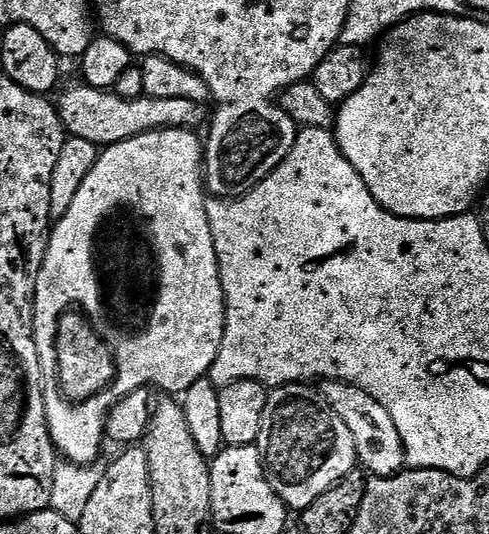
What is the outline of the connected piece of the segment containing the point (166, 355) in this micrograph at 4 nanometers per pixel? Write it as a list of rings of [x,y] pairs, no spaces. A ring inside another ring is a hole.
[[[165,127],[161,131],[148,131],[139,137],[131,137],[122,143],[115,143],[112,147],[104,148],[98,154],[97,164],[87,173],[86,180],[71,202],[71,207],[61,219],[56,220],[49,237],[49,248],[45,250],[45,260],[41,266],[41,272],[37,278],[37,300],[33,306],[33,336],[39,353],[39,365],[41,366],[41,386],[45,388],[45,412],[47,413],[47,425],[53,438],[53,446],[68,462],[80,463],[82,465],[93,465],[98,462],[97,454],[101,451],[101,439],[106,438],[105,422],[109,419],[109,410],[123,397],[130,395],[132,391],[145,389],[145,379],[153,379],[153,389],[165,390],[165,393],[184,393],[188,387],[195,385],[195,381],[206,378],[219,353],[219,345],[223,341],[225,332],[225,294],[221,284],[221,274],[217,264],[215,253],[215,241],[211,237],[211,225],[207,221],[207,209],[205,201],[207,198],[206,188],[203,186],[203,143],[196,139],[192,130],[183,127]],[[117,203],[133,203],[139,205],[139,209],[145,210],[149,220],[153,223],[153,239],[157,239],[157,247],[161,250],[161,303],[157,303],[157,315],[153,315],[153,327],[149,327],[149,335],[142,339],[133,339],[133,343],[125,343],[127,356],[121,362],[121,368],[117,370],[117,358],[120,357],[121,343],[117,339],[111,339],[109,335],[69,335],[69,339],[61,339],[59,333],[59,321],[57,315],[69,303],[79,301],[82,305],[97,303],[97,287],[93,287],[93,271],[89,271],[89,239],[93,235],[93,227],[97,227],[97,219],[109,211],[109,207],[117,207]]]

